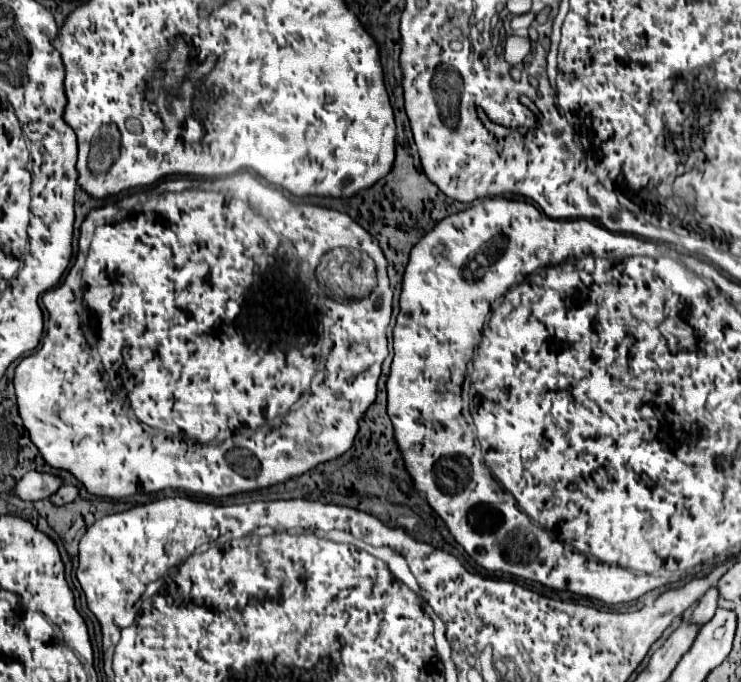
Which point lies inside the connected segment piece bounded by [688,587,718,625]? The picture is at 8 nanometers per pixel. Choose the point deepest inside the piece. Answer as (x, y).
(706, 608)

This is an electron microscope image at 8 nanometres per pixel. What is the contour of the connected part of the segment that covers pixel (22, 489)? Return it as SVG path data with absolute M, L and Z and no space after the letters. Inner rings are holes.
M30 471L26 473L12 489L12 495L22 499L22 501L38 501L38 499L48 499L52 493L58 491L62 481L56 475L50 473L40 473L40 471Z

